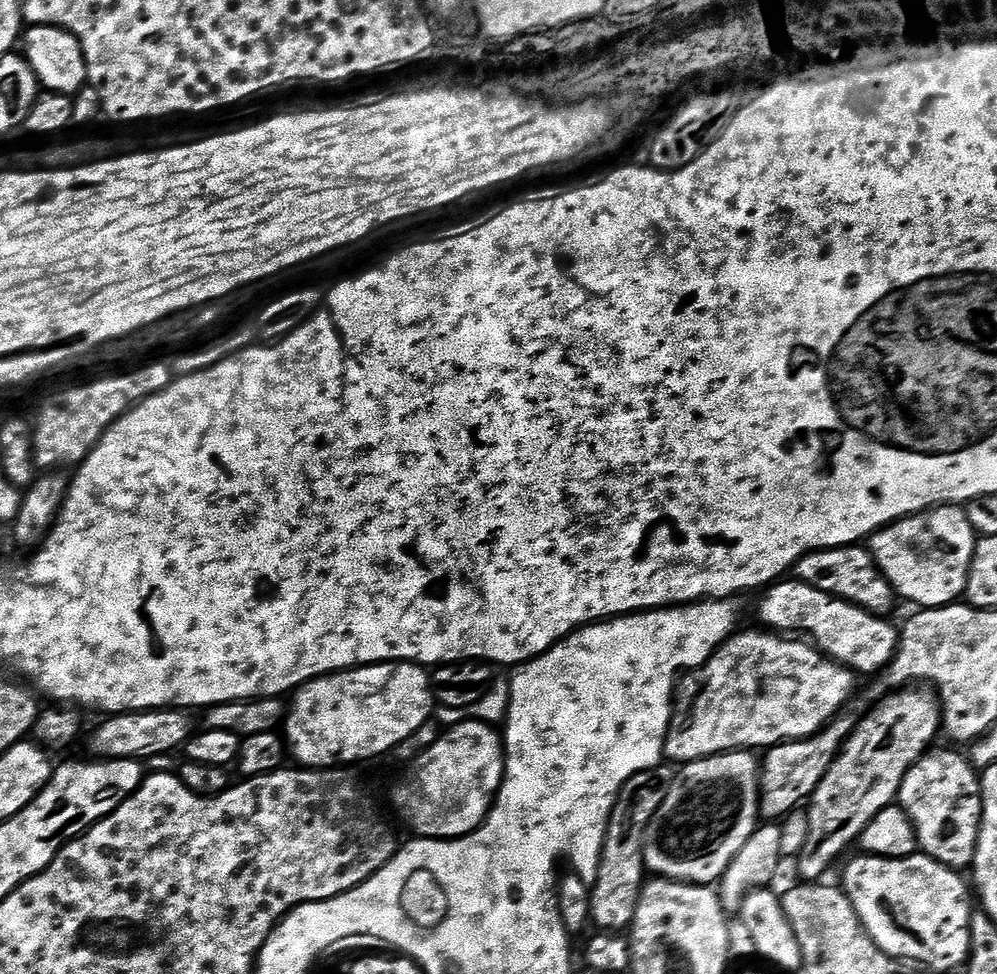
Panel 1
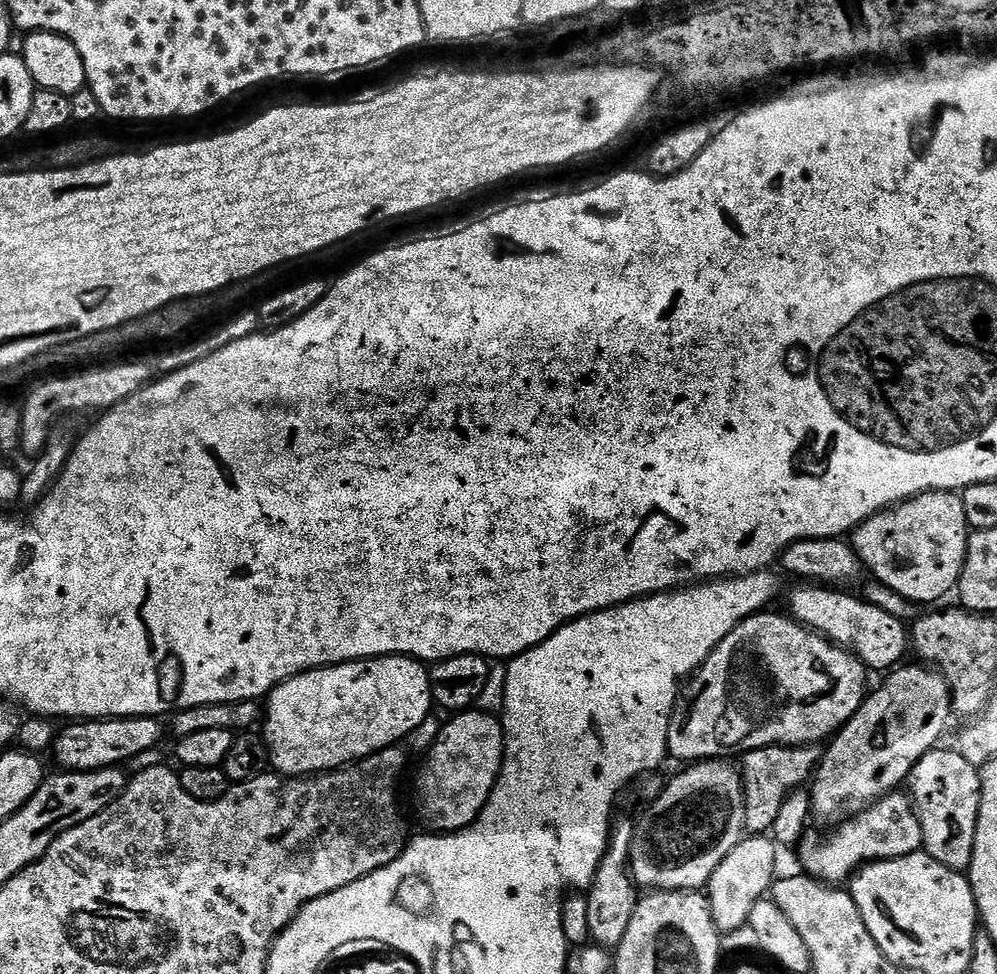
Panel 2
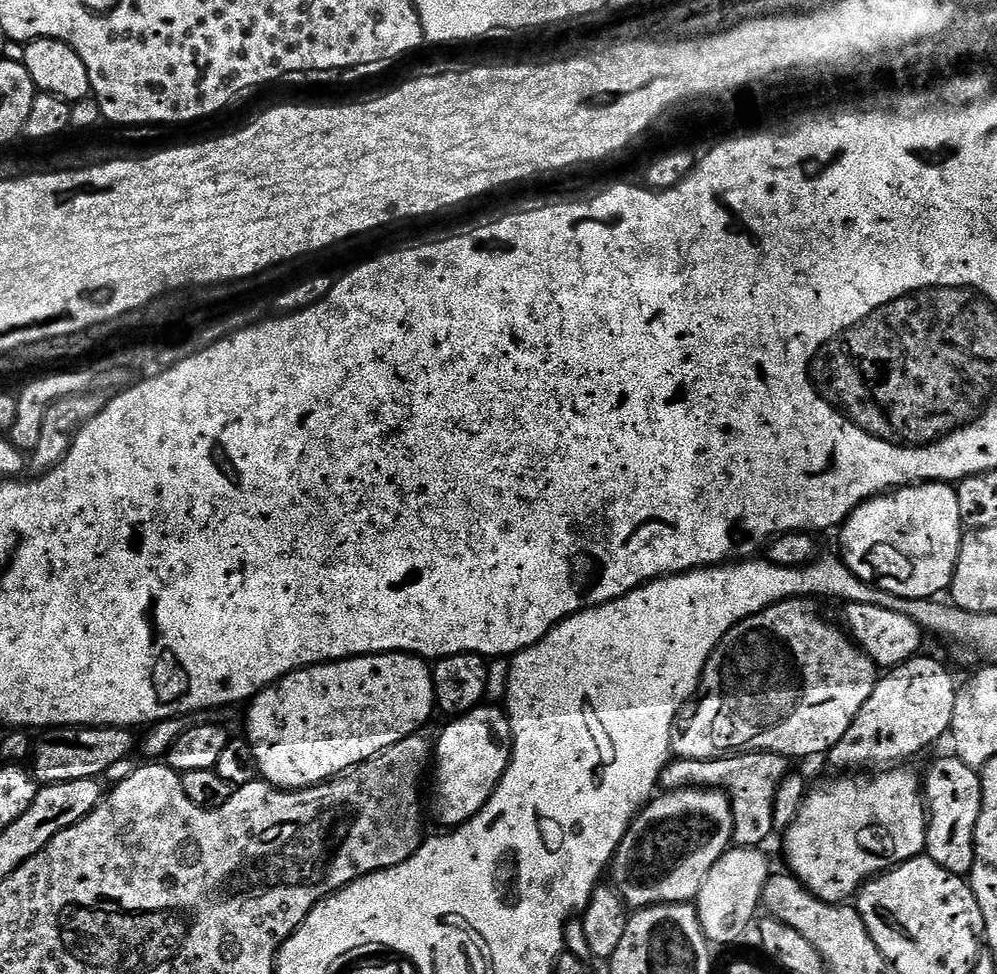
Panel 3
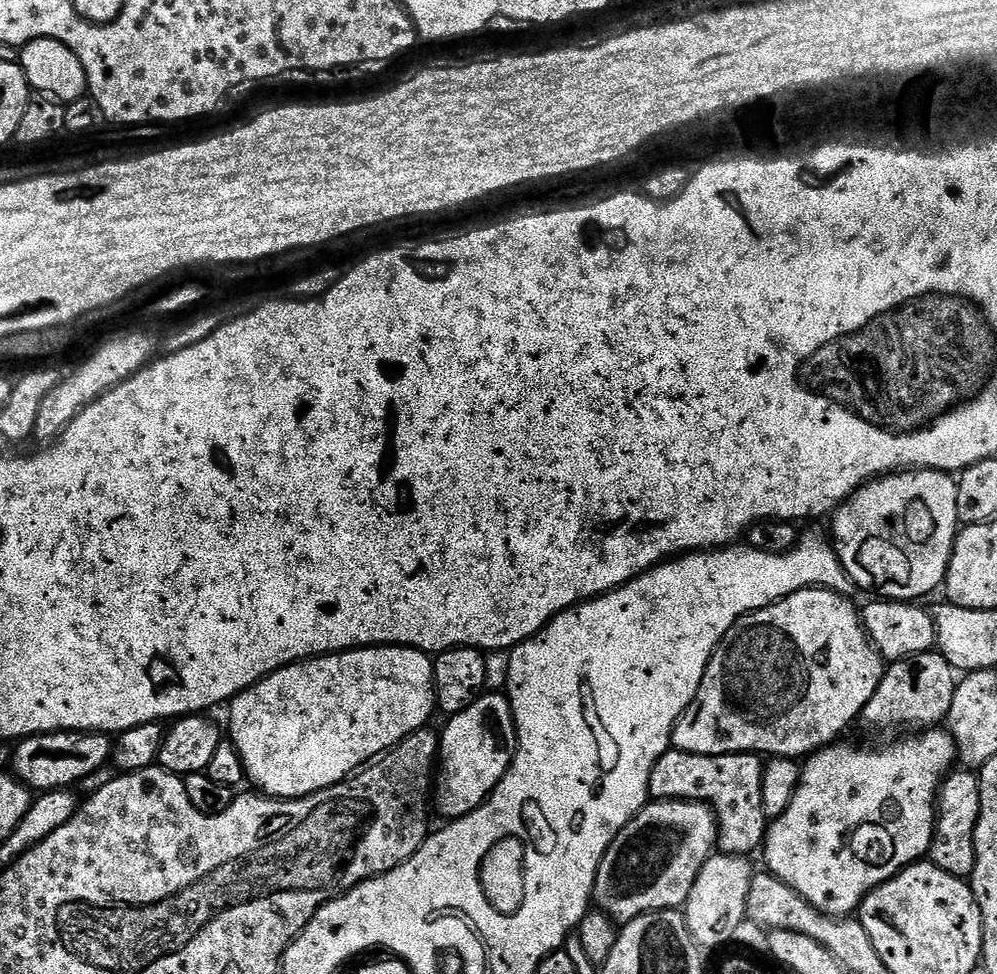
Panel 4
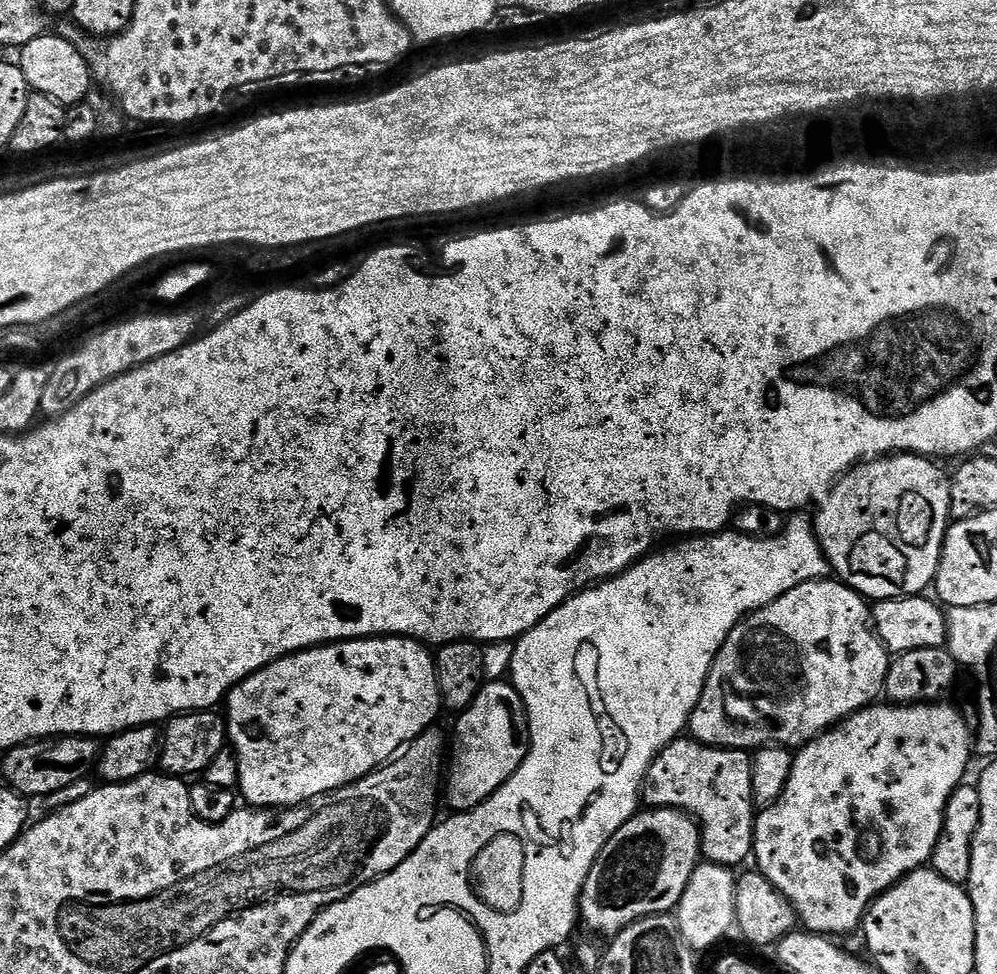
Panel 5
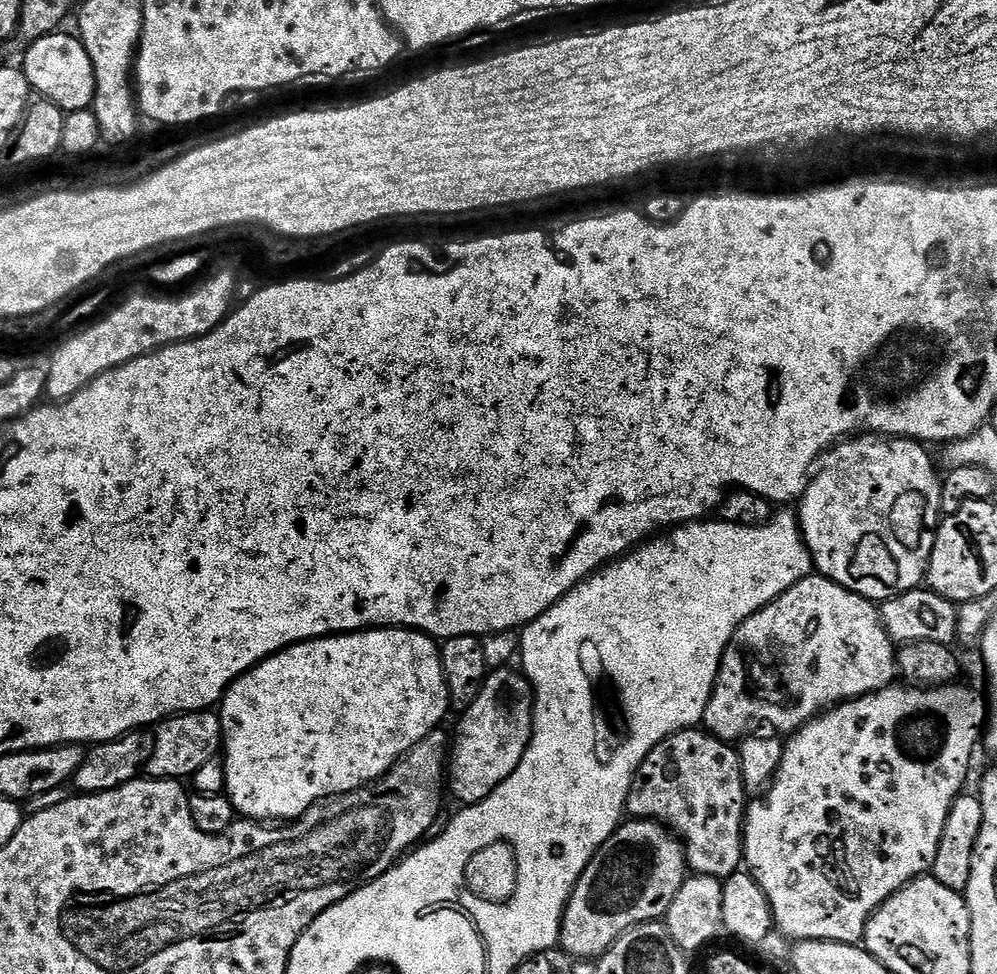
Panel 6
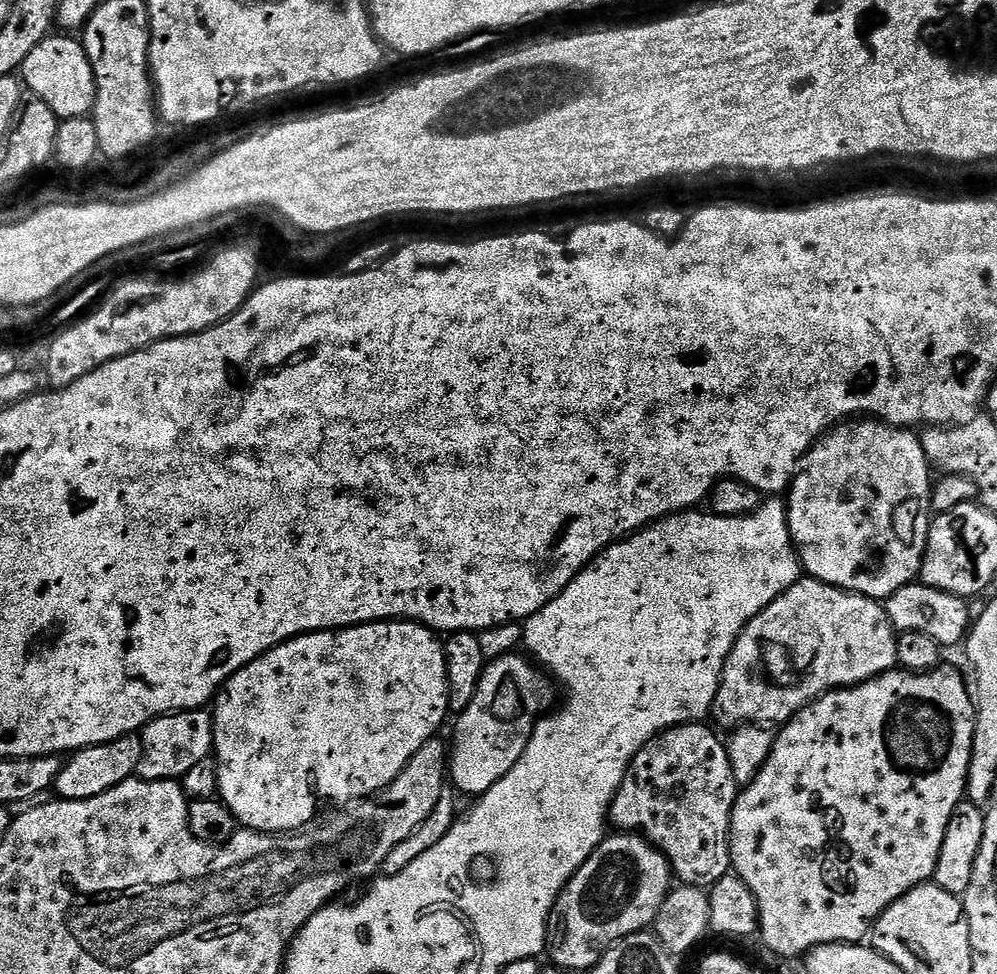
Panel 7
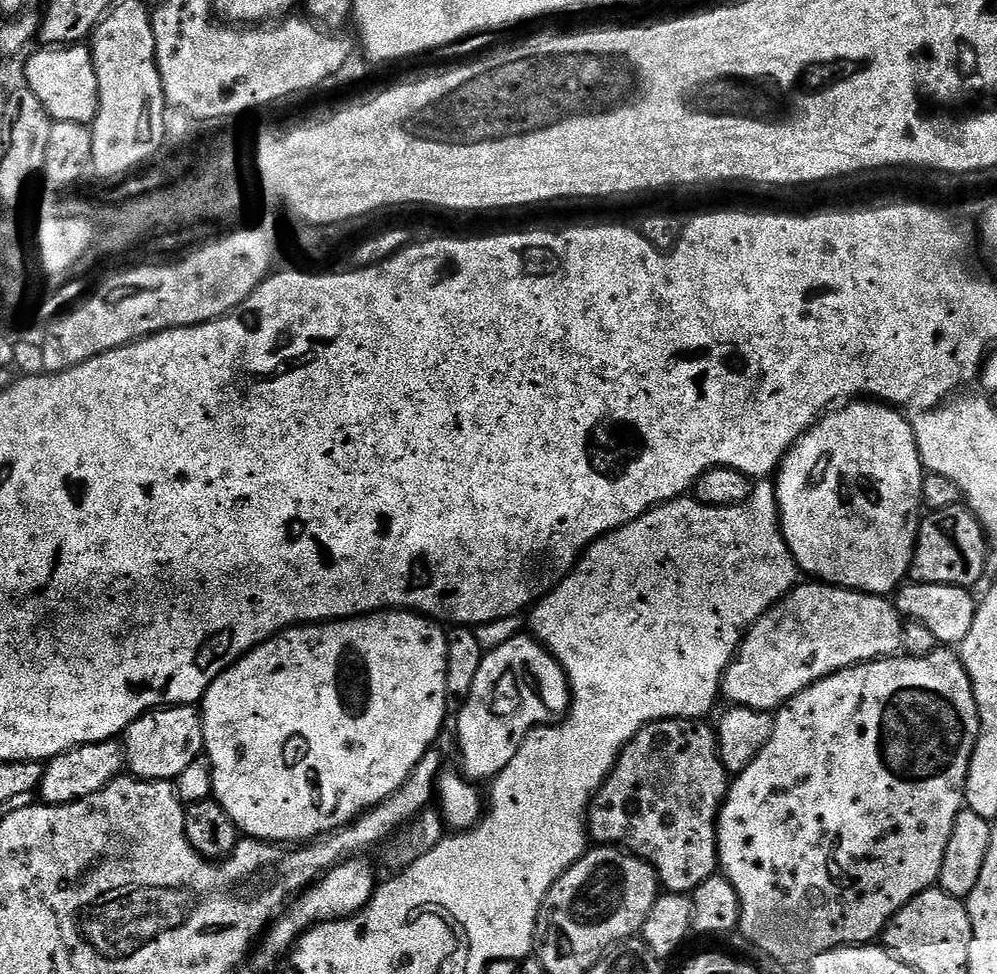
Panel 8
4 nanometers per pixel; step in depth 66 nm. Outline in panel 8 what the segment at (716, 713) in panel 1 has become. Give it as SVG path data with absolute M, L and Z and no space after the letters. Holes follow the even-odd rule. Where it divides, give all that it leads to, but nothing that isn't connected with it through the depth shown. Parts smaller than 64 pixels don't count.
M797 583L787 596L745 631L744 639L728 663L722 681L722 696L725 701L728 699L729 705L755 712L775 713L787 700L830 674L853 668L855 664L882 660L901 651L905 621L891 599L871 592L838 588L835 584L808 583L812 584Z

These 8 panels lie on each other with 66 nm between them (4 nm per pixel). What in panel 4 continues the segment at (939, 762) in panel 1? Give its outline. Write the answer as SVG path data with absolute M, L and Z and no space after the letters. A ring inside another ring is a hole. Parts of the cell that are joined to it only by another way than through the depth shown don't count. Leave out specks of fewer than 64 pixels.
M953 770L944 778L938 797L936 833L932 835L931 863L946 874L961 878L971 877L976 865L976 827L980 817L980 778L975 771Z

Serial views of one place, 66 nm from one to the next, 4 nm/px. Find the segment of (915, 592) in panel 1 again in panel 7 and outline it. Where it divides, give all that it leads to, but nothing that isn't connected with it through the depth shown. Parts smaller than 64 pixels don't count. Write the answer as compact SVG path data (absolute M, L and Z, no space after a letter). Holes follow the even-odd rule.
M856 418L851 422L836 425L827 434L820 437L809 448L804 459L800 462L799 471L786 493L786 507L788 510L788 529L792 535L792 542L796 545L796 554L800 558L803 571L811 579L821 580L835 588L843 588L845 592L856 592L860 596L869 596L871 600L881 602L893 596L902 586L913 583L920 575L920 567L924 561L924 551L928 541L928 531L932 525L932 486L934 476L924 447L920 444L920 436L915 431L897 428L895 424L885 424L883 420L875 418Z

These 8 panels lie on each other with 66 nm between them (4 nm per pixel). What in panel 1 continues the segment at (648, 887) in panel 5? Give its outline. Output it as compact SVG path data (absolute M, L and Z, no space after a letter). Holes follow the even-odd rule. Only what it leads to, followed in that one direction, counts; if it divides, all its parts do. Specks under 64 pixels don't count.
M751 751L692 760L677 771L670 794L644 832L644 867L653 877L712 886L761 823L760 765Z

